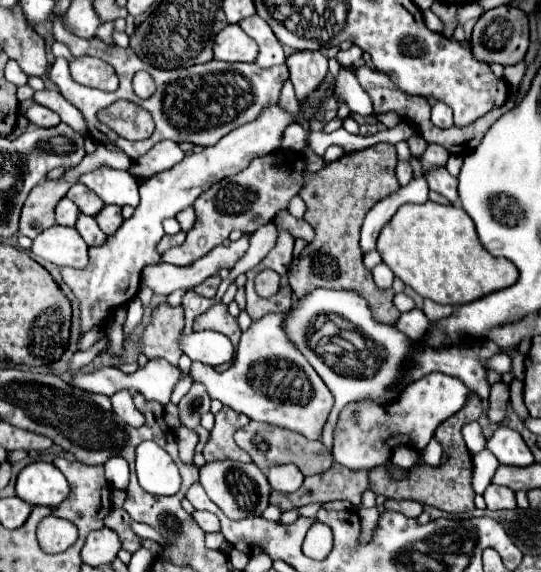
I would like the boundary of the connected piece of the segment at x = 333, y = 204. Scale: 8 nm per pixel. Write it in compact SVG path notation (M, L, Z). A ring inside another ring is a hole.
M377 144L359 152L349 152L339 160L327 164L323 170L305 176L301 198L307 204L305 220L315 228L315 238L309 242L301 256L293 260L289 270L289 286L295 298L303 298L315 288L329 290L355 290L367 298L375 318L383 324L395 324L399 310L393 306L395 292L377 288L371 272L363 264L363 252L359 248L359 230L365 214L385 196L399 190L395 178L397 152L393 144Z

